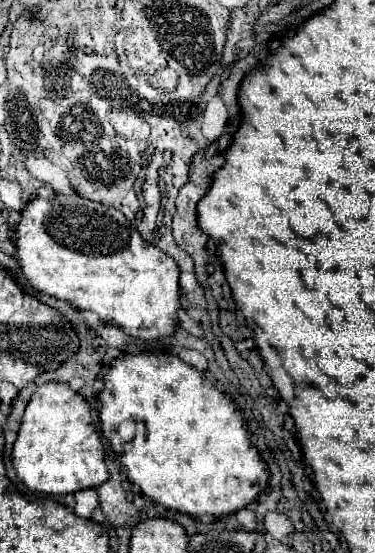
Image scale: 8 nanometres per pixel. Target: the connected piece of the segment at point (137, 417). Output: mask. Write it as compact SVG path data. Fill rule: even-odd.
M144 352L144 354L122 354L120 358L114 360L114 366L110 366L110 372L104 374L104 390L100 394L100 402L102 402L102 410L100 410L100 422L102 422L102 432L104 436L110 440L114 452L116 452L116 458L120 462L120 466L124 468L128 480L136 486L142 488L144 496L156 500L158 504L166 506L166 508L172 508L172 510L178 510L178 512L184 512L184 514L190 514L190 516L230 516L230 514L236 514L238 510L250 506L268 486L270 482L270 472L266 468L266 462L262 460L258 448L252 444L250 440L250 434L246 430L246 424L234 404L232 398L228 398L226 394L222 394L210 380L206 380L202 376L202 372L198 372L196 368L192 368L190 364L182 362L178 356L170 356L170 354L154 354L154 352ZM122 420L132 420L136 424L136 434L130 442L124 442L120 436L118 436L118 426Z

